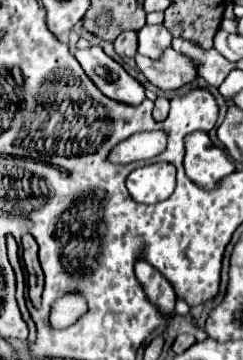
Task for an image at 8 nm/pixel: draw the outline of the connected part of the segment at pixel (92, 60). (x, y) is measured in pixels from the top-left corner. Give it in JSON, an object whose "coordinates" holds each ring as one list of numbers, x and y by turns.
{"coordinates":[[100,46,76,50,74,56,84,72,90,76,90,80,96,84,96,88,112,100,136,106,146,98,144,86,136,78,132,78,118,62,104,54]]}

